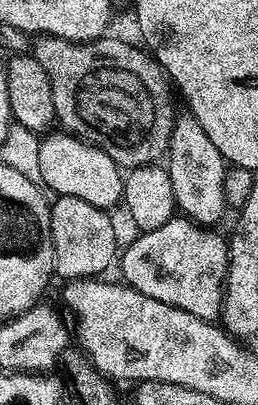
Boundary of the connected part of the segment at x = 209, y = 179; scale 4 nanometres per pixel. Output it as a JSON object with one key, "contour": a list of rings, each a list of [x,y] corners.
{"contour":[[[191,113],[177,114],[176,124],[170,133],[170,141],[166,152],[166,166],[170,173],[170,185],[174,185],[176,206],[193,223],[216,225],[226,214],[223,199],[223,177],[226,164],[222,153],[206,137],[206,129],[198,125]]]}

